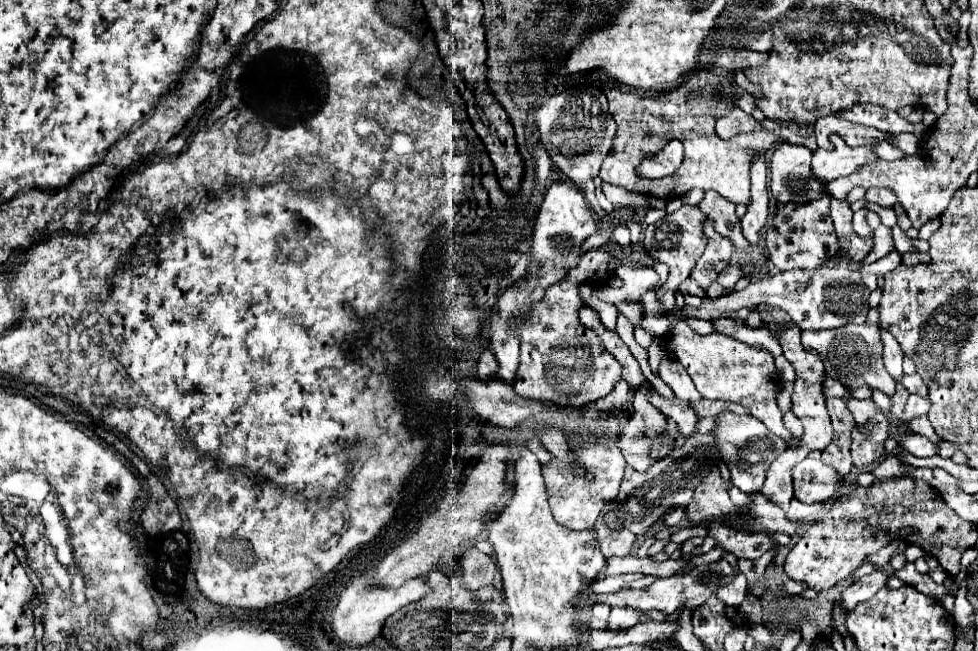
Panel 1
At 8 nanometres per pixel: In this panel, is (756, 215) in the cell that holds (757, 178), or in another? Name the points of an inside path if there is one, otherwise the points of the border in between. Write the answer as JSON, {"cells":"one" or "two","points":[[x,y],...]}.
{"cells":"one","points":[[757,197]]}

